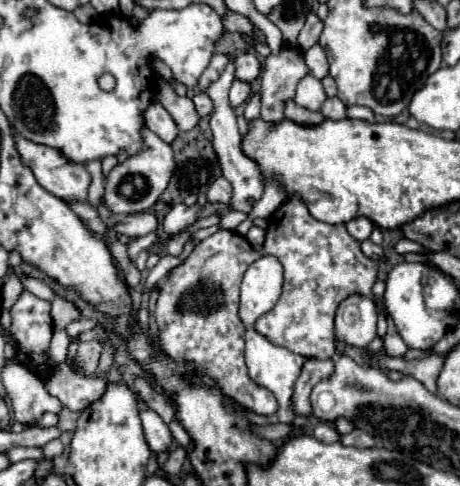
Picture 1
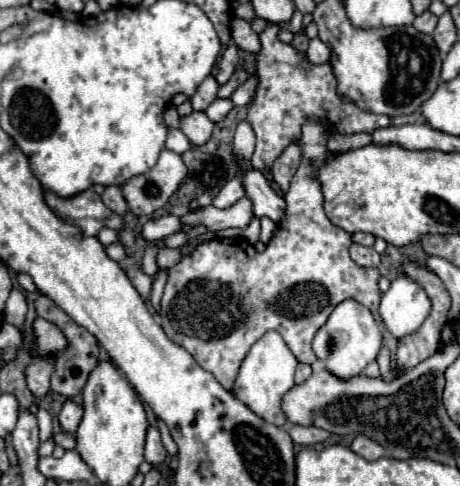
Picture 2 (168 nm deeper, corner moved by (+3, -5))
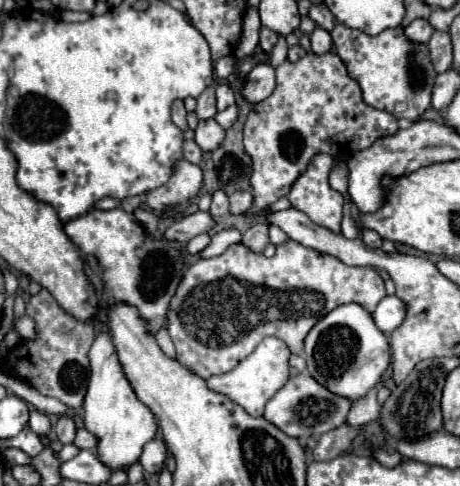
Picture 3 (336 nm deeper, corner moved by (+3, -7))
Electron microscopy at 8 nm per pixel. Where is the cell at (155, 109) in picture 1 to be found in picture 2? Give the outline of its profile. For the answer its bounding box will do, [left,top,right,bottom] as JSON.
[167,129,191,155]

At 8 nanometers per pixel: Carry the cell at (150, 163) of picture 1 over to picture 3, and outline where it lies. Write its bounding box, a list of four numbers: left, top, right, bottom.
[145,159,203,211]

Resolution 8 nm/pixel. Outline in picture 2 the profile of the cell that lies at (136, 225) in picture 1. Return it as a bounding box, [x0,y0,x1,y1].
[143,215,183,241]

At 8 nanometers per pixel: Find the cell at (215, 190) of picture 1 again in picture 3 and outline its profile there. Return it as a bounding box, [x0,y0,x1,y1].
[229,189,253,215]

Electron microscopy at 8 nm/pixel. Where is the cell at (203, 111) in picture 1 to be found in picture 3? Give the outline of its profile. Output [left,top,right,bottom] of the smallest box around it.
[215,105,237,129]

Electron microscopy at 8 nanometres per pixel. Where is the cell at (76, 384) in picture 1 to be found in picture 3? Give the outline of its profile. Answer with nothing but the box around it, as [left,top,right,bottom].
[55,415,77,445]

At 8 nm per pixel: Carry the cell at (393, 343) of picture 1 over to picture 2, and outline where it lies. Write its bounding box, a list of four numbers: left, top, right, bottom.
[161,121,381,389]

